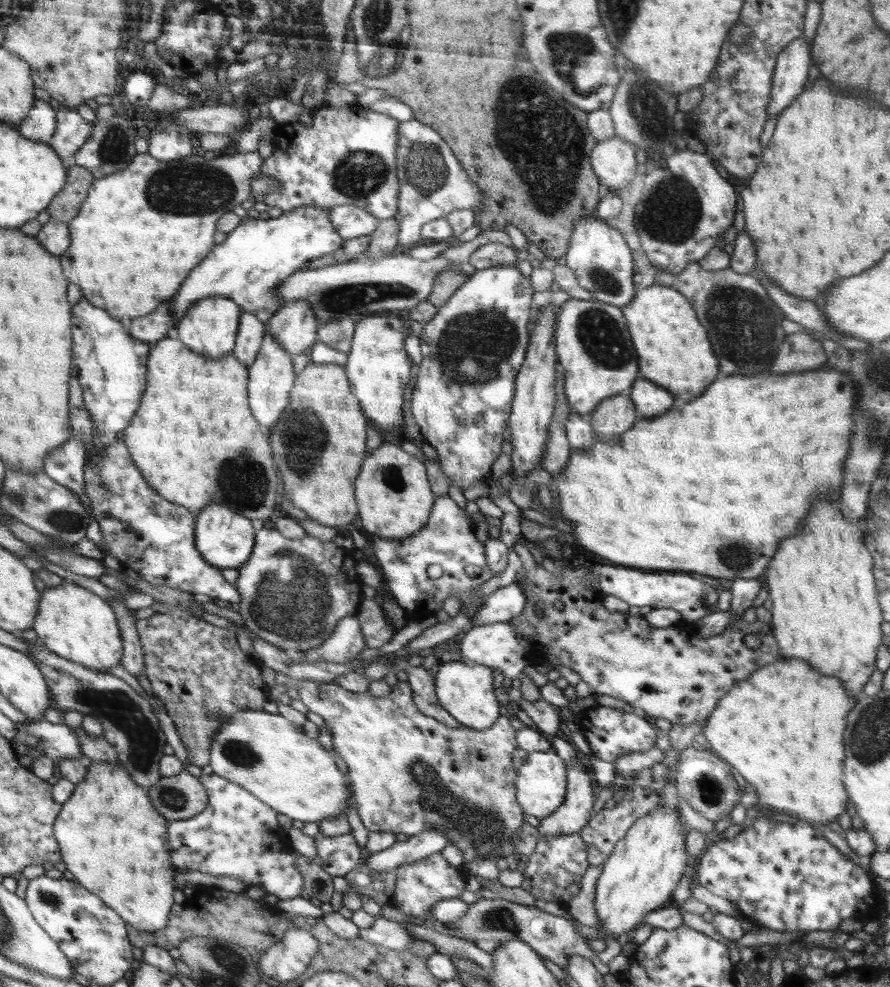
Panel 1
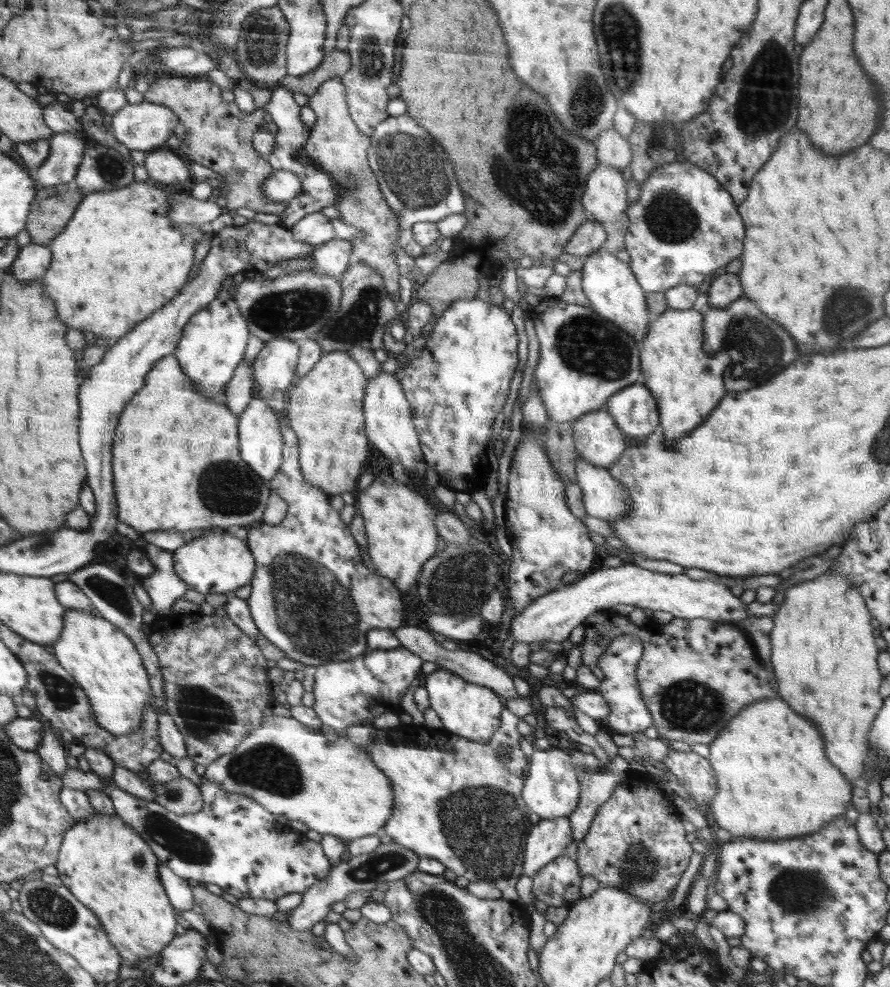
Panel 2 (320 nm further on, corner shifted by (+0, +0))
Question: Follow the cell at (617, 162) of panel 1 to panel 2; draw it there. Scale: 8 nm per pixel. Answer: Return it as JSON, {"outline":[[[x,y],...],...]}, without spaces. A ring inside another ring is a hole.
{"outline":[[[597,163],[597,168],[589,174],[588,186],[582,203],[589,216],[603,225],[618,221],[618,216],[626,210],[626,182],[622,170],[616,166]]]}

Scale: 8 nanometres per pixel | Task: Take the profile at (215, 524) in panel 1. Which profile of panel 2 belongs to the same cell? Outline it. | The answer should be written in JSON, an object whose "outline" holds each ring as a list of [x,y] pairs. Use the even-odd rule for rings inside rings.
{"outline":[[[222,528],[209,529],[208,533],[172,552],[173,567],[187,589],[204,595],[233,593],[253,581],[256,559],[250,558],[250,551],[240,538],[230,536],[230,532]]]}

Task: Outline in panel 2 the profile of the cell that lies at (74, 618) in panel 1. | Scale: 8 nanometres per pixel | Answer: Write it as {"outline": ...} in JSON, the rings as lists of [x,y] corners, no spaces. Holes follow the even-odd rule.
{"outline":[[[70,608],[65,612],[65,626],[61,637],[53,644],[53,647],[54,656],[58,662],[74,677],[74,680],[86,693],[98,726],[112,734],[132,734],[133,730],[139,729],[145,716],[146,705],[151,704],[153,692],[140,653],[127,634],[104,617],[99,616],[98,612]]]}

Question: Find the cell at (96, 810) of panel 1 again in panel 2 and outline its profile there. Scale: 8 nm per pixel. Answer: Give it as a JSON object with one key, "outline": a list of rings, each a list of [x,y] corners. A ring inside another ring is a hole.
{"outline":[[[116,814],[96,816],[77,821],[65,834],[61,849],[61,859],[57,863],[58,877],[65,887],[85,903],[98,916],[100,925],[108,932],[109,939],[120,951],[126,966],[138,967],[142,962],[159,955],[174,941],[176,936],[176,914],[172,904],[168,904],[168,894],[160,879],[161,860],[154,855],[149,844]]]}

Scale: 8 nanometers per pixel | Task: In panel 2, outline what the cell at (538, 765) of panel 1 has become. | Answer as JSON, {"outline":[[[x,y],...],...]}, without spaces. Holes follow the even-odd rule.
{"outline":[[[551,746],[550,749],[535,748],[527,770],[525,791],[522,794],[525,804],[536,819],[570,817],[581,799],[581,782],[578,782],[576,768],[564,750]]]}

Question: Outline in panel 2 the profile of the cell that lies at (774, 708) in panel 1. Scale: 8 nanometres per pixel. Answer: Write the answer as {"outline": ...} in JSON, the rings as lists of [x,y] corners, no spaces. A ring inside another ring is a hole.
{"outline":[[[780,696],[751,702],[746,708],[743,708],[726,725],[726,728],[720,731],[714,742],[708,745],[708,750],[710,751],[709,761],[716,774],[716,787],[718,787],[718,794],[714,796],[714,802],[710,806],[714,815],[712,819],[718,825],[718,828],[728,831],[732,838],[782,840],[812,835],[814,832],[825,828],[830,822],[833,822],[835,817],[844,816],[846,810],[852,806],[853,783],[848,782],[837,766],[832,766],[826,760],[826,756],[824,756],[824,742],[822,742],[822,738],[818,734],[818,728],[808,718],[802,718],[802,716],[794,714],[793,708],[790,708]]]}

